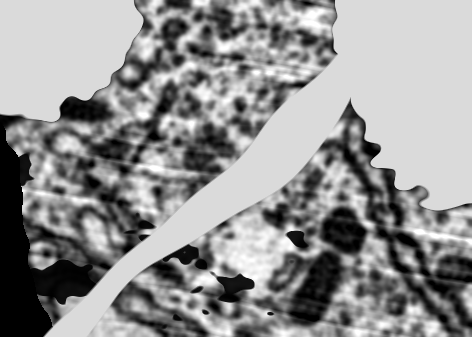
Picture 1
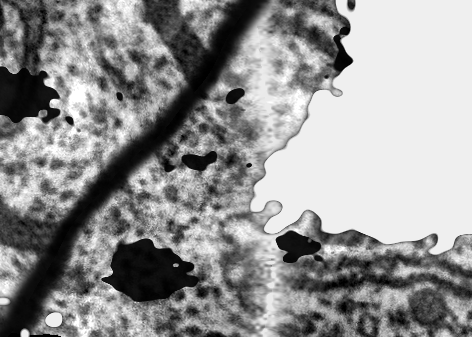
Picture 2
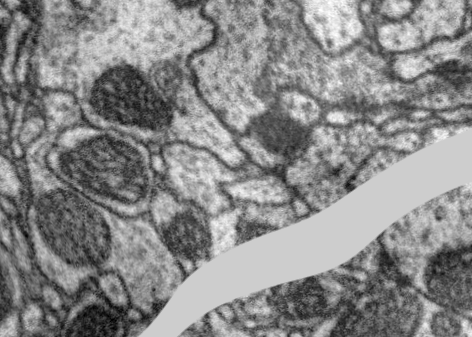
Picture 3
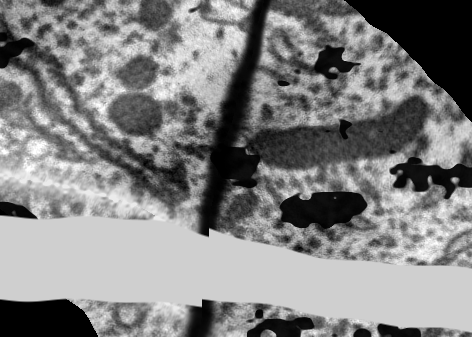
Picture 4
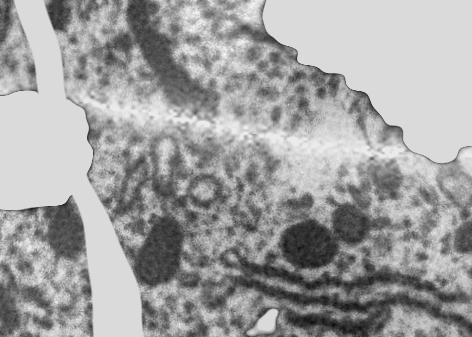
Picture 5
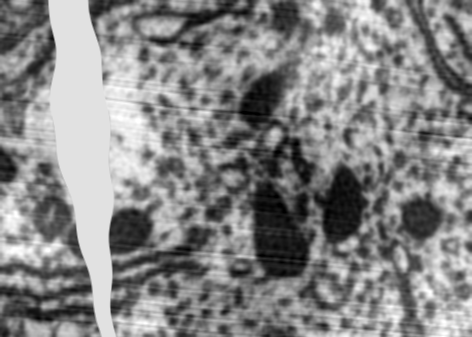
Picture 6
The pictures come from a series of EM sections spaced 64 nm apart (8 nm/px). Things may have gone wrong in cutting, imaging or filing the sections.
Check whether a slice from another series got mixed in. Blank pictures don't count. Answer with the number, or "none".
3

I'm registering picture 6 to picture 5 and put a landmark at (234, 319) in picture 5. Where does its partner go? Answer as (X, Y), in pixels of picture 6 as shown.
(182, 309)

